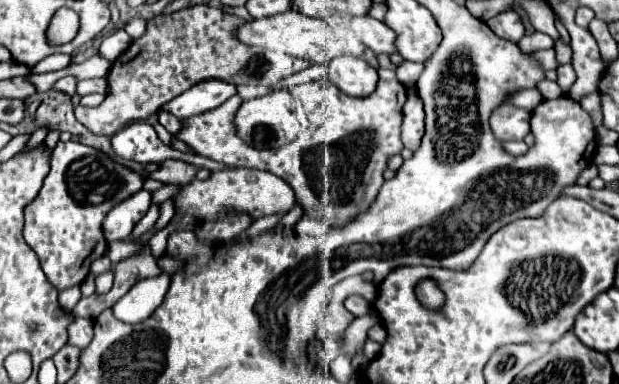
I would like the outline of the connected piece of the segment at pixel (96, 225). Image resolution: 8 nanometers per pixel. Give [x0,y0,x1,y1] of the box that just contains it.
[24,141,144,291]

